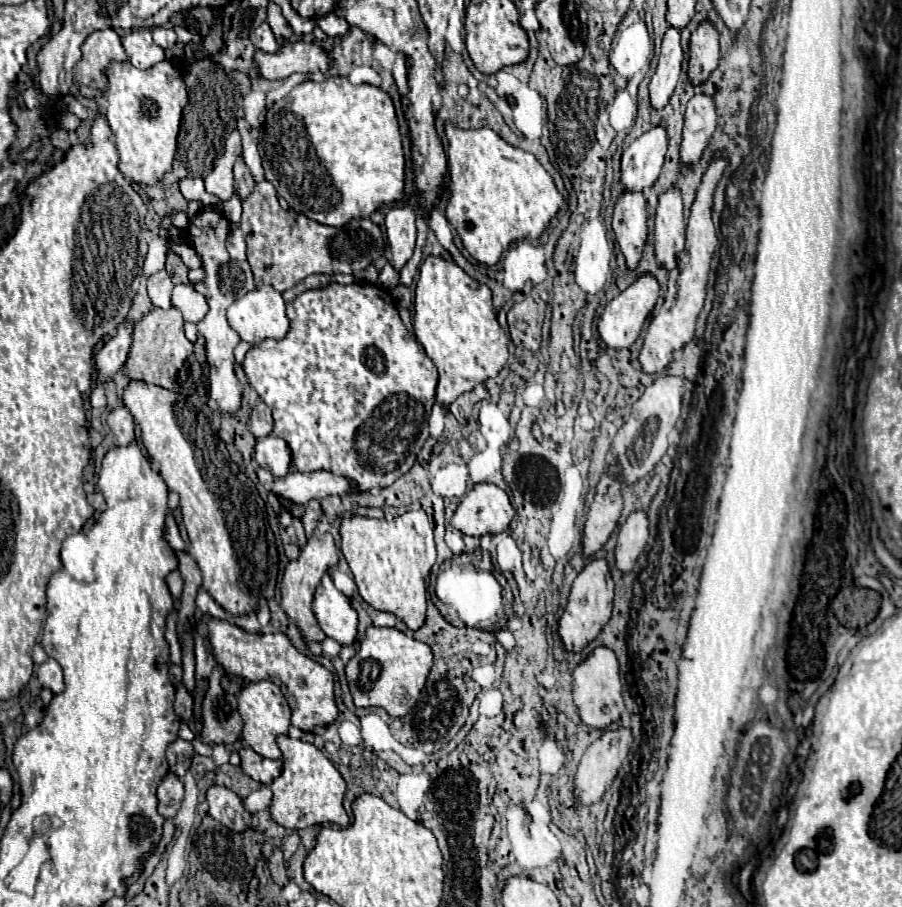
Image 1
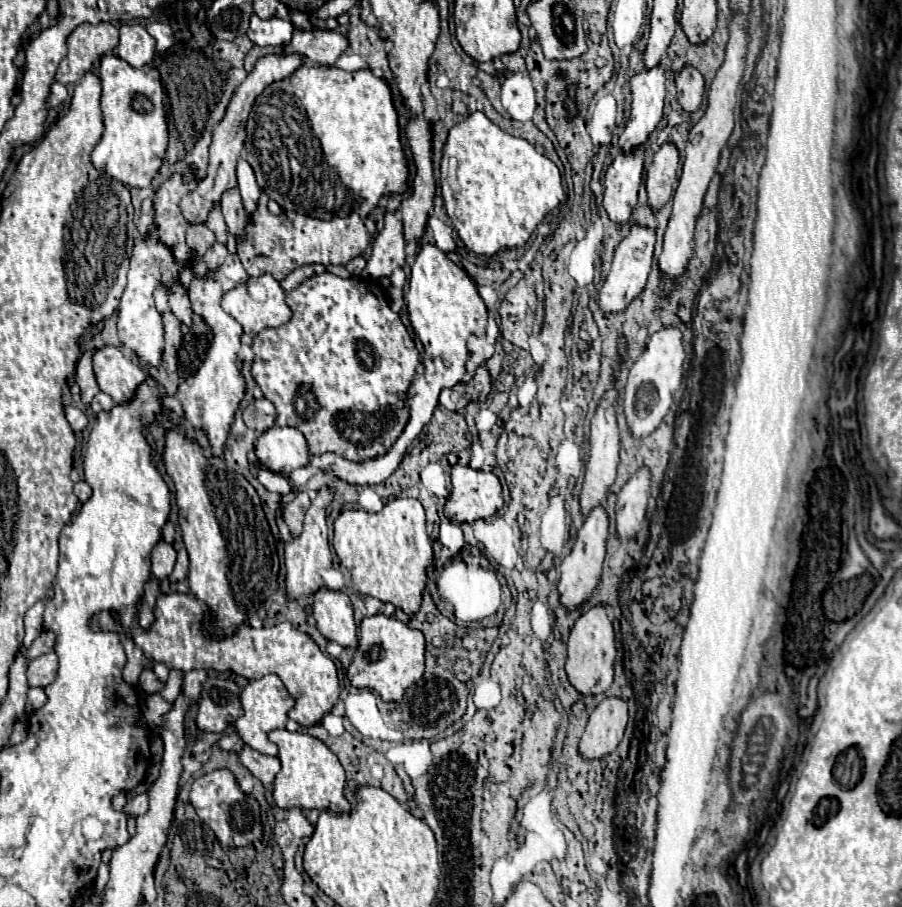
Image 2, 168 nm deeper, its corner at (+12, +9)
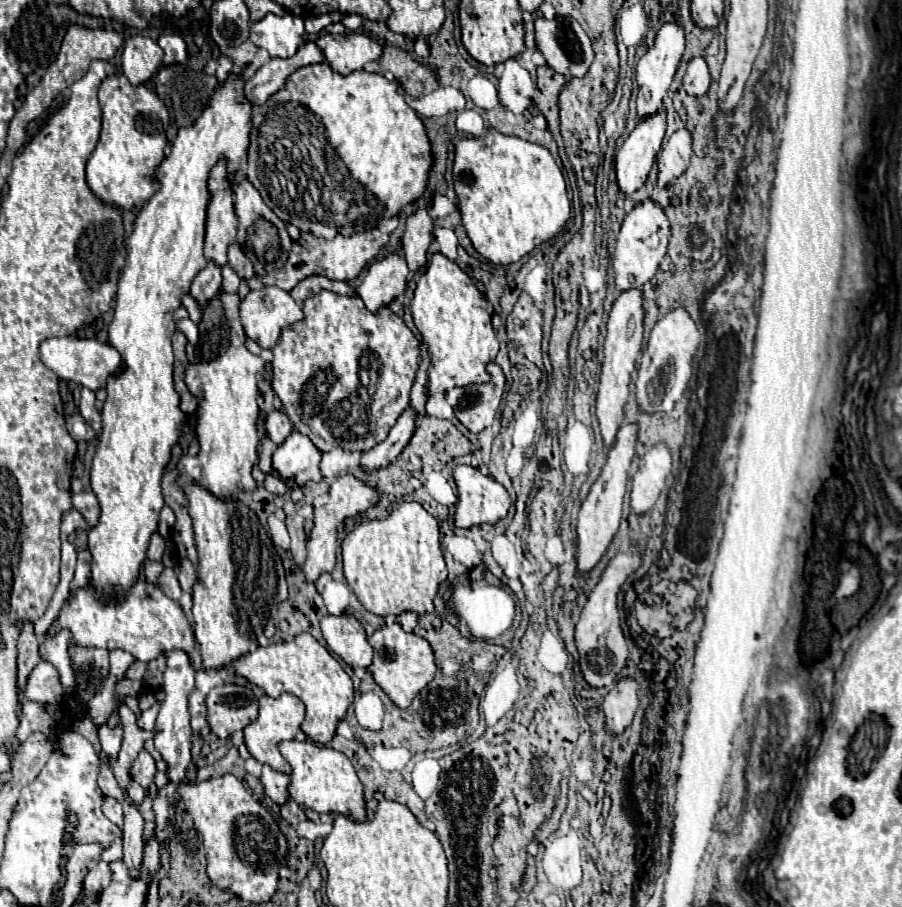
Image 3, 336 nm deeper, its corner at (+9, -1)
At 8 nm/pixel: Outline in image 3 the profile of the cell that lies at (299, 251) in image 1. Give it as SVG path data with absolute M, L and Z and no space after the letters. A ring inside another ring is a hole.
M377 228L365 230L364 233L354 233L350 237L336 235L330 241L324 237L316 237L314 233L300 233L300 239L294 241L294 245L288 251L288 259L284 263L284 269L274 269L270 273L256 275L256 279L262 285L276 285L276 287L286 289L286 291L296 287L298 281L302 281L310 275L322 275L322 277L338 279L338 281L352 281L354 277L358 277L358 273L366 265L370 265L376 259L376 255L380 253L380 249L386 243L388 243L388 237L384 233L380 233Z

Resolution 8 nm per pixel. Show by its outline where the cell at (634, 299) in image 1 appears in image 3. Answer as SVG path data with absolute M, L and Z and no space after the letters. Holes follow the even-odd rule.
M650 199L636 205L626 215L622 229L618 233L618 239L616 239L616 251L614 251L614 259L612 259L614 281L616 281L618 291L628 291L632 287L642 289L654 277L660 261L666 255L668 237L670 237L670 223L668 223L664 211ZM646 241L654 241L654 247L650 247Z

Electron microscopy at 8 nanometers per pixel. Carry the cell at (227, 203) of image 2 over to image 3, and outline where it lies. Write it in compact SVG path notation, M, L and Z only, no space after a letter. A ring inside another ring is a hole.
M234 241L232 247L228 249L228 261L230 261L232 269L234 269L240 277L244 277L244 279L252 279L252 277L254 277L254 267L252 267L250 259L246 257L244 249L242 249L236 241Z

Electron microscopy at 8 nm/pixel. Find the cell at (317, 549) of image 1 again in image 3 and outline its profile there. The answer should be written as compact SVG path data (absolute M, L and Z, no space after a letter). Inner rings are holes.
M342 475L338 477L328 491L328 501L324 507L314 509L314 527L310 531L310 539L306 543L308 557L302 563L302 573L308 583L316 583L322 573L332 573L336 565L336 545L338 545L338 525L356 513L364 513L368 507L372 507L378 501L378 491L364 485L352 475Z

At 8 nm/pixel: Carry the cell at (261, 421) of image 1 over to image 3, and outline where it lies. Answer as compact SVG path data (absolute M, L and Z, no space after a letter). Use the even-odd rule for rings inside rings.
M270 411L264 419L264 431L266 435L272 439L272 443L280 445L290 433L292 433L292 423L290 419L286 417L286 413L282 411Z

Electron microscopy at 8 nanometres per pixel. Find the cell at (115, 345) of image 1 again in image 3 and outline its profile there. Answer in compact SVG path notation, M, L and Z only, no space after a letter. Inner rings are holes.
M82 389L82 399L80 399L80 415L88 421L88 425L96 431L96 433L100 433L100 427L102 427L102 419L100 419L100 413L96 411L96 395L94 395L94 391L90 391L90 389Z

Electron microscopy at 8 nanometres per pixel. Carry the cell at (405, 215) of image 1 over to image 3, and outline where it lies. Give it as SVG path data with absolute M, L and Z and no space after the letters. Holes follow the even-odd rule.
M390 253L388 257L372 263L368 267L368 275L356 293L362 297L370 311L378 311L388 305L394 297L400 297L406 289L408 267L402 253Z

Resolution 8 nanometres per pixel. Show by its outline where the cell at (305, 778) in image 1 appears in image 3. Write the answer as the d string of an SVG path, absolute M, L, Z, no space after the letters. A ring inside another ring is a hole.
M284 741L280 743L280 753L292 767L288 787L292 801L318 813L338 813L354 821L366 819L362 783L356 777L356 771L344 753L310 741Z

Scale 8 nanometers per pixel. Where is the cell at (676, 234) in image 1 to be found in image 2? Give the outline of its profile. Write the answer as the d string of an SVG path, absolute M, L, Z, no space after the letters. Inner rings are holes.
M663 143L661 149L653 155L653 161L647 169L647 195L649 203L659 209L673 195L673 185L677 181L679 151L673 143Z

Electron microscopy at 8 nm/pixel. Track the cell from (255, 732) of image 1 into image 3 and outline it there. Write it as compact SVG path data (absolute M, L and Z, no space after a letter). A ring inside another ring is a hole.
M282 693L276 699L274 697L268 697L268 695L262 695L260 697L260 713L258 713L258 719L244 729L244 741L246 741L246 747L248 747L250 755L258 763L270 765L274 771L290 773L290 765L280 755L278 743L284 741L284 739L294 739L294 735L300 729L302 719L304 719L304 703L298 697L294 697L290 693Z

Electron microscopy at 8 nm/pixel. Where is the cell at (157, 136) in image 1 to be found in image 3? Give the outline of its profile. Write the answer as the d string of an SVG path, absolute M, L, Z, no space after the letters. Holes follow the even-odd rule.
M120 71L102 81L98 99L102 107L102 133L86 163L86 181L96 197L128 211L144 205L158 191L156 169L166 157L168 109L156 91L146 85L130 85Z

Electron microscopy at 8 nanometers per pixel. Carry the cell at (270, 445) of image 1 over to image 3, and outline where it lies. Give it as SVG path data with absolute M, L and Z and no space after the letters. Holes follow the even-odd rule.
M292 431L290 437L278 445L272 455L272 469L282 479L292 479L298 487L304 487L310 481L320 481L320 463L322 453L314 447L314 443L298 433Z

